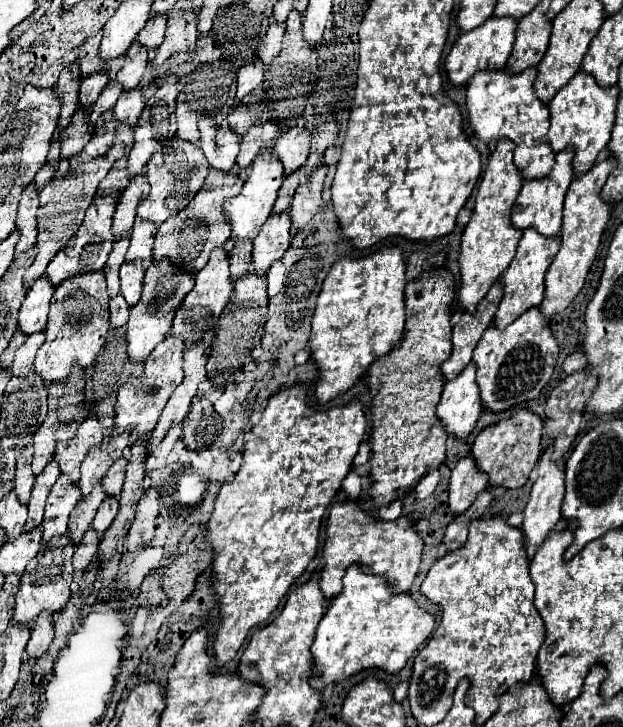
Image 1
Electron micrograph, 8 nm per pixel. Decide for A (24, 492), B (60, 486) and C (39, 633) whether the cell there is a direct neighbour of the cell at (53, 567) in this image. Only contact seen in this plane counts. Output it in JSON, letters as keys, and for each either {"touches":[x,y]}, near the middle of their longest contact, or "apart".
{"A":"apart","B":{"touches":[52,538]},"C":{"touches":[41,613]}}

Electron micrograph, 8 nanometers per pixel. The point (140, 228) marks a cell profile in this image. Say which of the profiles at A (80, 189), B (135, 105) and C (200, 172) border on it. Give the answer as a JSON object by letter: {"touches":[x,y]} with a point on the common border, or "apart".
{"A":"apart","B":"apart","C":{"touches":[147,221]}}

